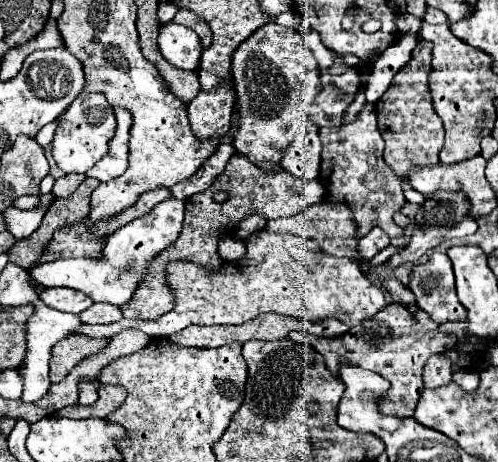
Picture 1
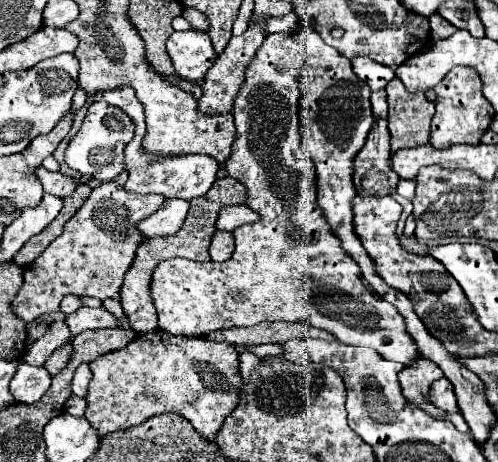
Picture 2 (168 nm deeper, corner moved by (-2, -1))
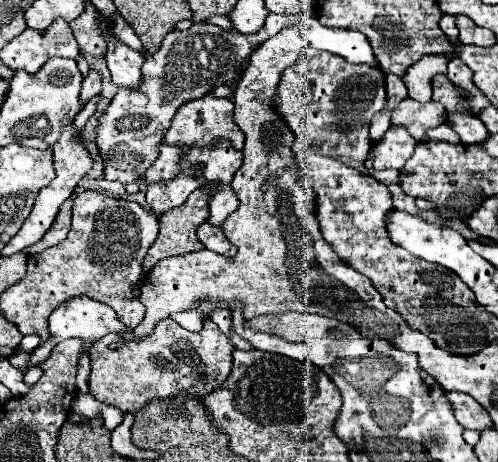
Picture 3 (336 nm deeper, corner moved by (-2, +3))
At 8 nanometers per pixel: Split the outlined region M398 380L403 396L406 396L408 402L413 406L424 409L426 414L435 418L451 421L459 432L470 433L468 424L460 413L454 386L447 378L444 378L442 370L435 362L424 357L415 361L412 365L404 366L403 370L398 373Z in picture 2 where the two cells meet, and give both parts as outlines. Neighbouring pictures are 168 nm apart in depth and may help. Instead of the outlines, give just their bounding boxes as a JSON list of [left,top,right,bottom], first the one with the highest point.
[[398,358,470,433],[429,378,460,413]]

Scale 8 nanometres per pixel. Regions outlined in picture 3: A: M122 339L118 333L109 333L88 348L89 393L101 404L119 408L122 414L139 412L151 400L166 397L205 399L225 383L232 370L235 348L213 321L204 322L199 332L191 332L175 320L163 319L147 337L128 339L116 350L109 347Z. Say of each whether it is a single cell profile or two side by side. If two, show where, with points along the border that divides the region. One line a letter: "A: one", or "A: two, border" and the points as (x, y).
A: one

